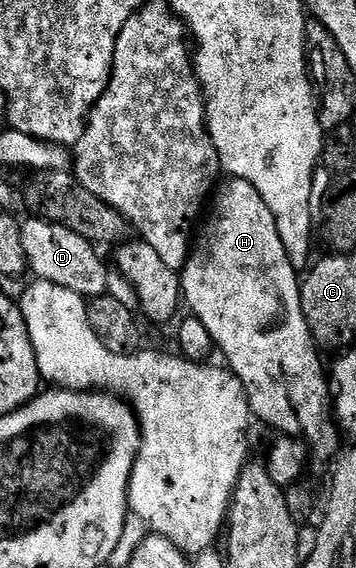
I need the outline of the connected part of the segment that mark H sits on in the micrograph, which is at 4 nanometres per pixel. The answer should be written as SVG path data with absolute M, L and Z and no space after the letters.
M233 178L225 182L226 185L223 183L213 193L205 217L206 225L205 220L201 225L202 237L199 240L197 237L190 257L182 267L181 295L187 305L190 303L192 315L208 326L215 349L220 356L222 352L229 371L244 386L251 413L257 419L259 416L268 427L275 428L275 433L301 438L313 463L315 460L318 464L329 465L339 455L340 432L332 419L332 388L327 373L326 376L322 373L319 349L304 318L299 269L292 266L288 250L284 250L284 242L278 233L276 218L272 210L268 210L268 202L260 198L256 186Z

